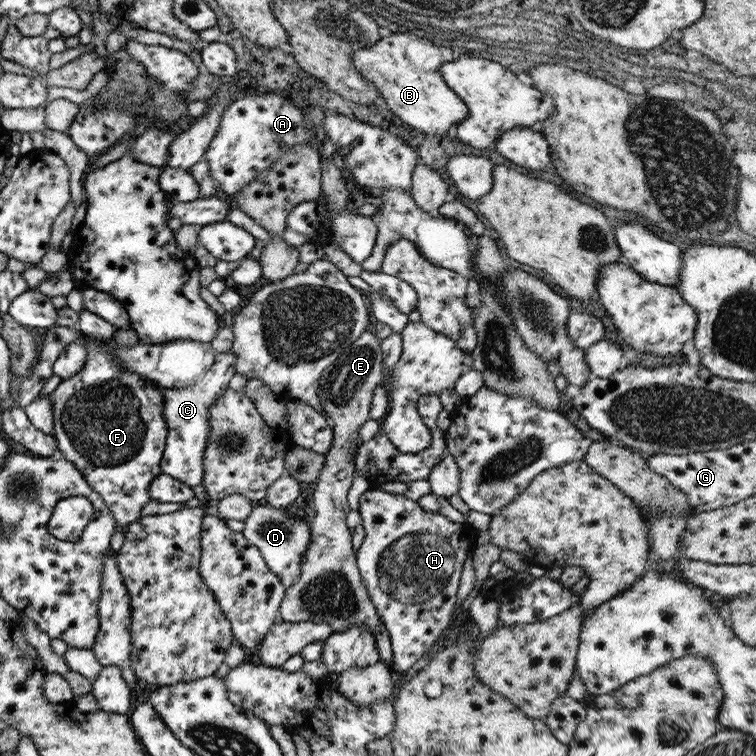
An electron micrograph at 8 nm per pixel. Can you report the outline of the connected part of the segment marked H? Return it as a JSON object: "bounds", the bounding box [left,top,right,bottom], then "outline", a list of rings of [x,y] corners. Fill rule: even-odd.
{"bounds":[354,486,476,670],"outline":[[[373,486],[359,497],[358,512],[364,530],[363,541],[354,553],[366,593],[388,632],[392,649],[391,670],[413,669],[427,648],[439,638],[456,608],[456,592],[463,561],[476,547],[476,531],[467,523],[455,523],[438,513],[423,510],[415,501],[399,494],[388,494]]]}

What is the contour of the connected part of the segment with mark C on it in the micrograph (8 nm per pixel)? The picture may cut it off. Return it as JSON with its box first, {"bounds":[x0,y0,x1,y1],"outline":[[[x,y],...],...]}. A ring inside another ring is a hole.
{"bounds":[151,350,235,487],"outline":[[[229,350],[221,354],[216,353],[209,371],[200,375],[195,383],[185,389],[161,388],[157,387],[155,382],[151,382],[153,388],[163,396],[162,418],[167,428],[165,446],[160,460],[161,474],[169,475],[187,487],[200,484],[203,474],[203,448],[209,434],[208,408],[228,389],[228,382],[234,374],[235,355]]]}

